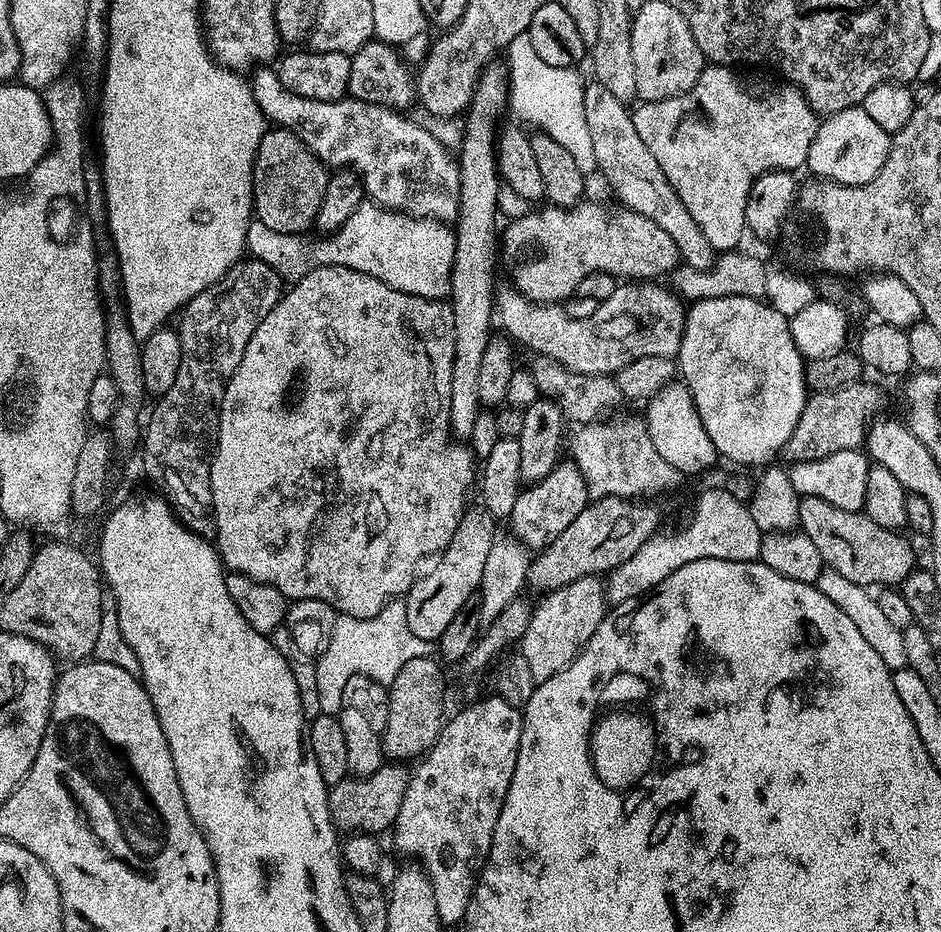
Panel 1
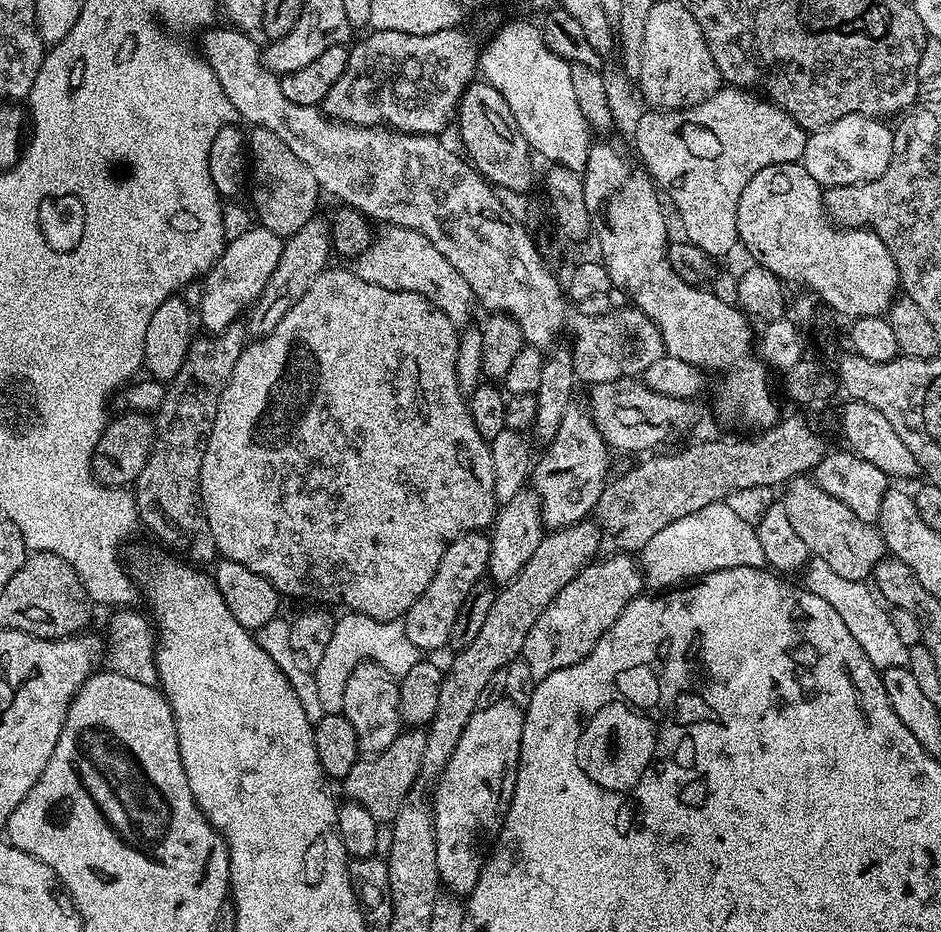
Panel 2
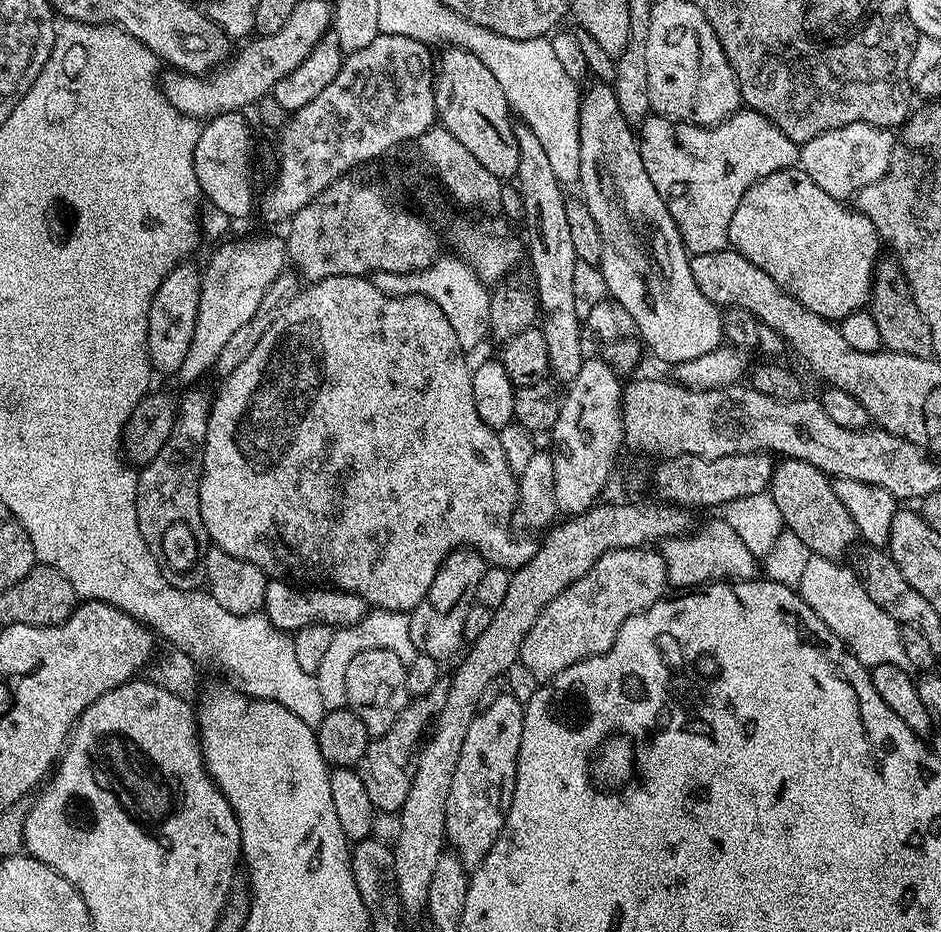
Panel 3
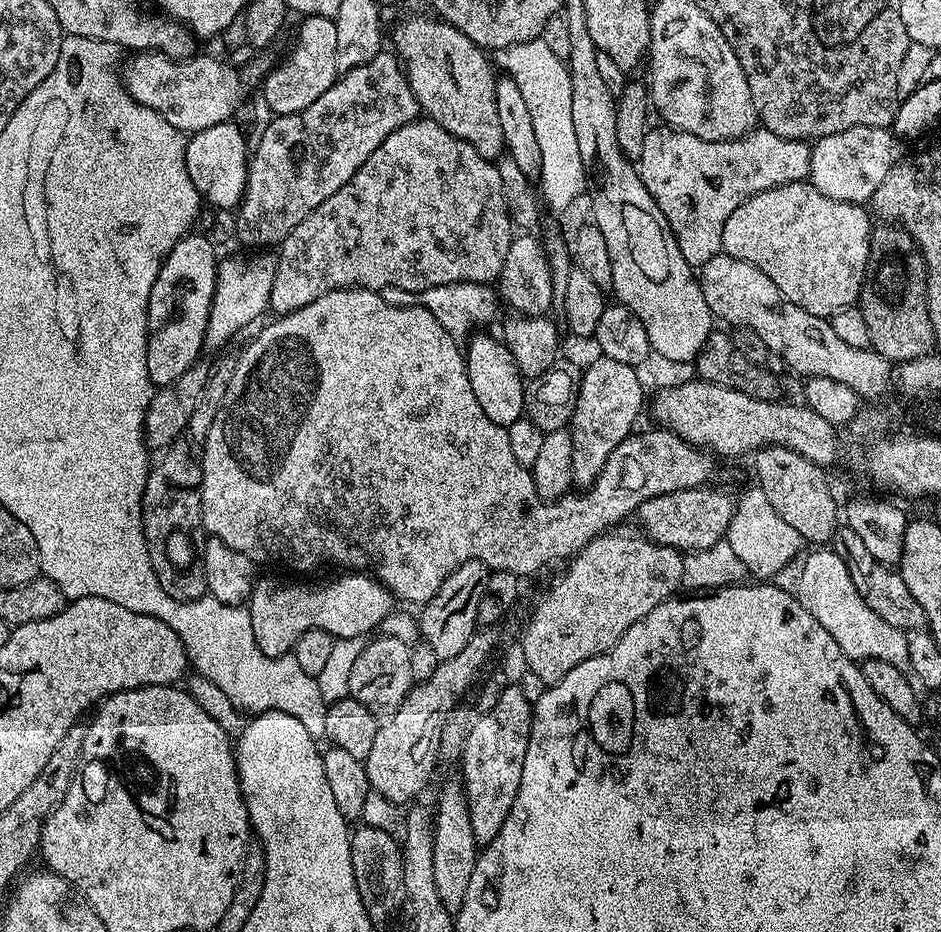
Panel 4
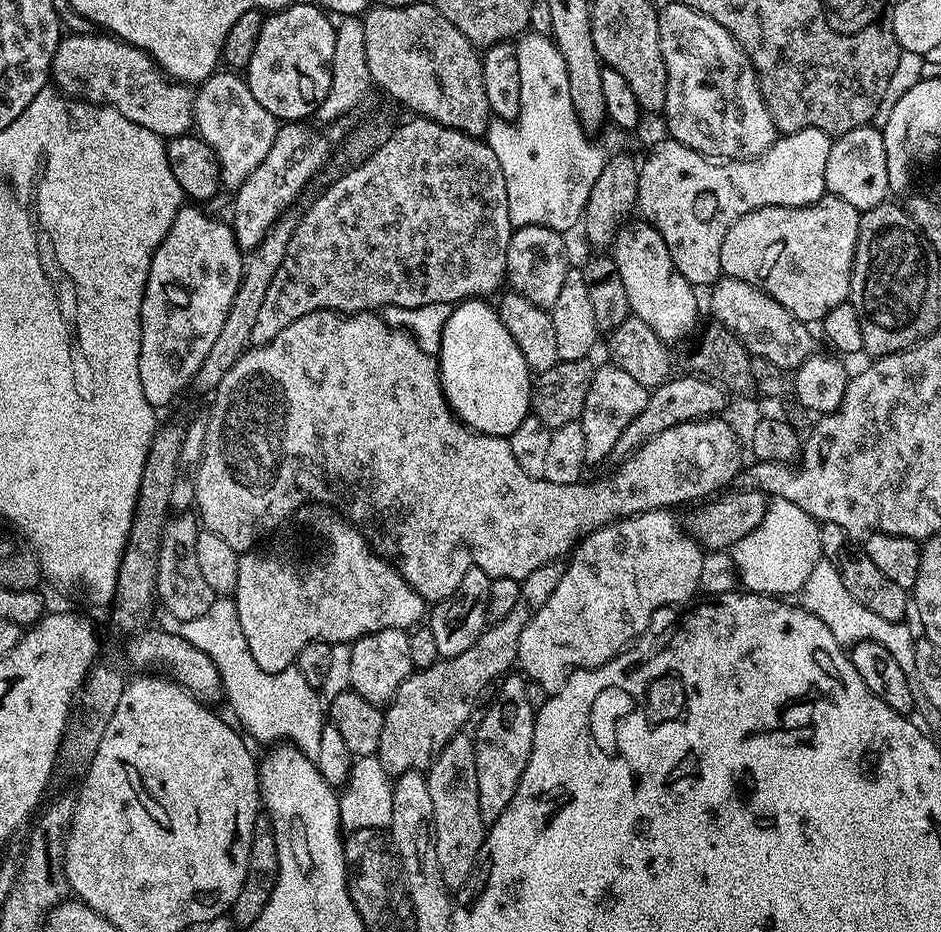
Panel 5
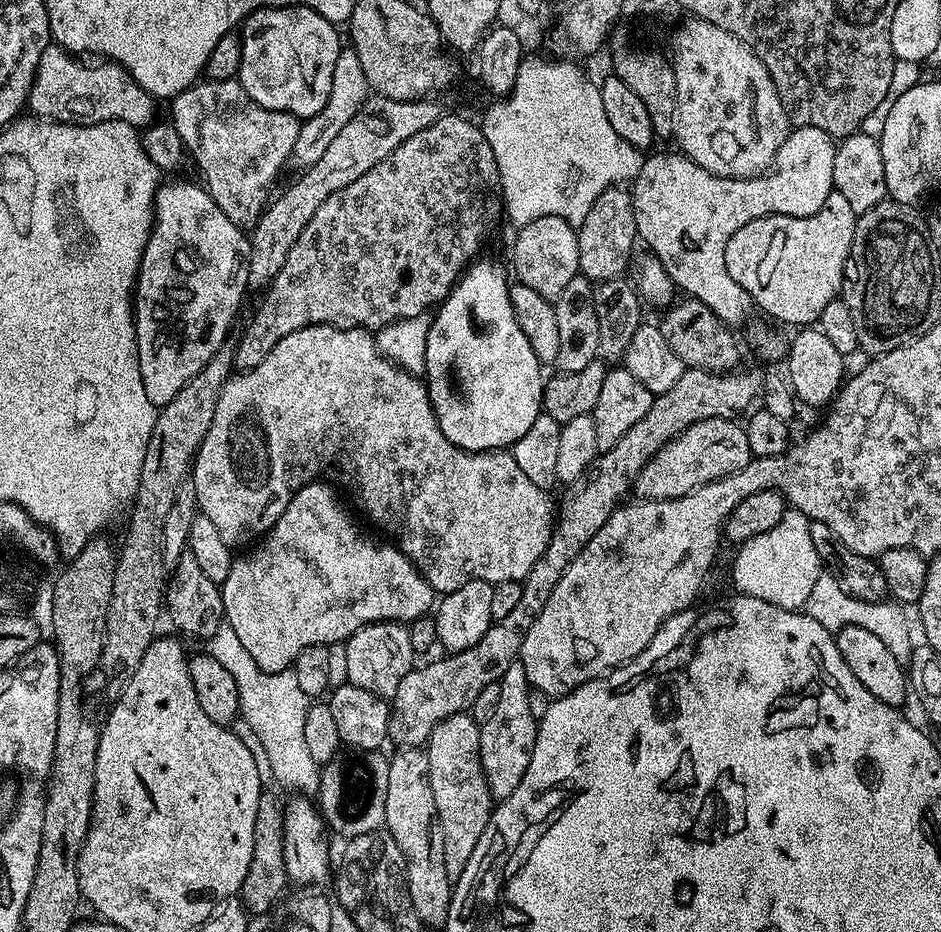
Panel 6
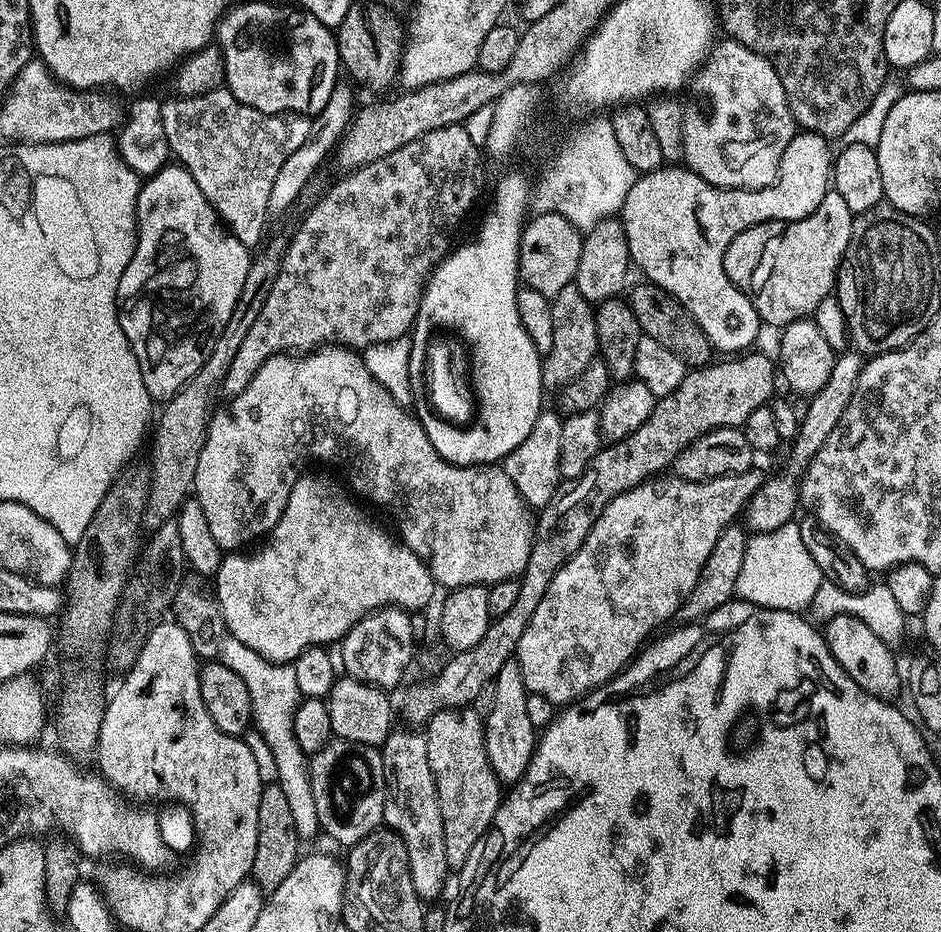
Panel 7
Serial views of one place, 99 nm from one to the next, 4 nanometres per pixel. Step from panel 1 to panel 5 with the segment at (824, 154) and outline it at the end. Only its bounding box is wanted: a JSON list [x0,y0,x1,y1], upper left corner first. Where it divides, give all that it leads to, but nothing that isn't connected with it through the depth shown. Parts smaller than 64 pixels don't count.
[826,126,890,210]

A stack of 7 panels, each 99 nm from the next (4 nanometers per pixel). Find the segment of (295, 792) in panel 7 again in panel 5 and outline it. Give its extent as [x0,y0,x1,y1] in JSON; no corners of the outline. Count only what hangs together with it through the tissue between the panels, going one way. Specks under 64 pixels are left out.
[166,598,326,758]

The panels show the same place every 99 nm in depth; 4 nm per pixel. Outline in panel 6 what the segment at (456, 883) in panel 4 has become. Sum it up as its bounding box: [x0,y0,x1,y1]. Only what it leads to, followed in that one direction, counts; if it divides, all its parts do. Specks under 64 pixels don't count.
[426,712,494,882]

